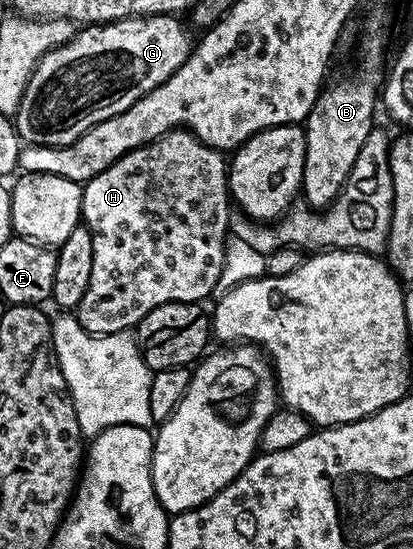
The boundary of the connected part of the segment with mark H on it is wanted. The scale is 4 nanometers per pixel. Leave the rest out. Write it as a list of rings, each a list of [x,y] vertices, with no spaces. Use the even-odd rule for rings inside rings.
[[[175,130],[167,132],[166,135],[161,136],[158,140],[153,140],[151,144],[143,144],[140,148],[133,148],[128,154],[124,154],[116,162],[112,162],[112,166],[108,166],[108,170],[104,170],[100,174],[96,174],[92,179],[86,181],[82,189],[82,214],[81,219],[84,221],[85,227],[89,228],[94,233],[94,241],[92,242],[92,278],[88,278],[88,290],[84,290],[84,298],[78,303],[76,315],[80,326],[86,331],[91,332],[93,336],[107,336],[113,332],[125,332],[133,329],[140,323],[146,315],[152,310],[156,310],[156,306],[164,306],[168,302],[188,302],[189,304],[196,304],[205,301],[205,296],[210,291],[215,291],[218,288],[218,280],[222,276],[222,267],[226,265],[226,242],[228,239],[228,231],[226,227],[230,224],[230,208],[232,209],[232,197],[228,187],[228,160],[219,149],[210,148],[208,145],[202,143],[193,132],[185,130]]]

